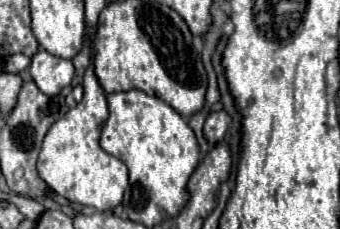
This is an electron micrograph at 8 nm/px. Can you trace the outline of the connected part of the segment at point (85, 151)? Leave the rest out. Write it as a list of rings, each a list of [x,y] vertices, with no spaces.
[[[93,64],[85,70],[83,90],[83,100],[49,128],[39,152],[37,172],[63,198],[83,206],[95,206],[99,212],[105,212],[121,204],[123,192],[129,184],[129,170],[119,158],[113,158],[99,146],[103,124],[109,118],[109,106],[105,90],[99,86],[93,72]]]

